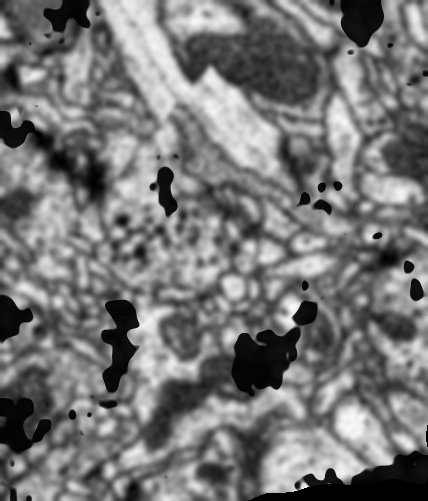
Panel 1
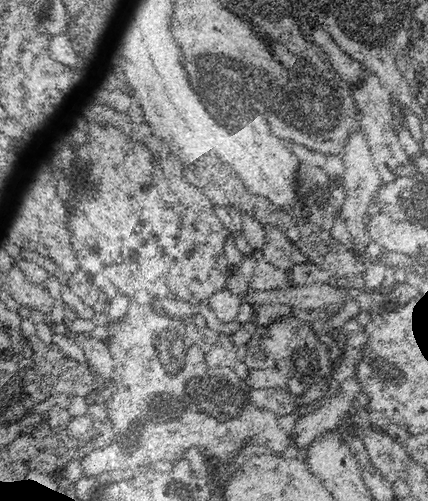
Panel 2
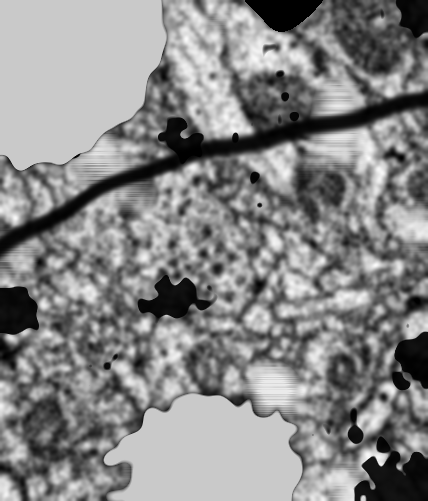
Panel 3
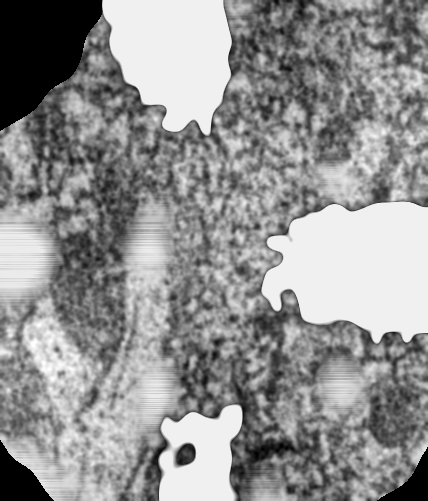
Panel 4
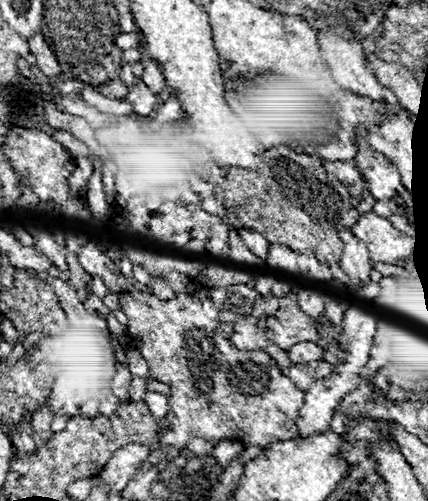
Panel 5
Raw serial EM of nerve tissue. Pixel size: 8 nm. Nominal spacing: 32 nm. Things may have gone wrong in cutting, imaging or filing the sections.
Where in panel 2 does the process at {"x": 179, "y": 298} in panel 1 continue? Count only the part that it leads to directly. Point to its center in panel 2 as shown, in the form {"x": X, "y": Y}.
{"x": 177, "y": 310}

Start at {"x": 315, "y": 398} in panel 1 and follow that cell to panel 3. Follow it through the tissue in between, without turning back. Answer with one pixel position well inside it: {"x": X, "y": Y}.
{"x": 369, "y": 422}

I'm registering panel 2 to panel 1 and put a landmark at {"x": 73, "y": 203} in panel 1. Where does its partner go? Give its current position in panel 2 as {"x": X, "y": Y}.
{"x": 55, "y": 197}

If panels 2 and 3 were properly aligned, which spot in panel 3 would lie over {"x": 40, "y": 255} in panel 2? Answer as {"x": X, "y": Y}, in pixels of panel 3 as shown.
{"x": 93, "y": 255}

